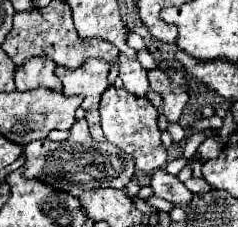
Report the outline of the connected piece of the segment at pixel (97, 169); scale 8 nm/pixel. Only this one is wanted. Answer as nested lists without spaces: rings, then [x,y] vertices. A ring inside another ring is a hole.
[[[76,121],[70,133],[72,135],[62,143],[40,139],[40,141],[32,141],[24,145],[24,165],[20,167],[22,175],[26,179],[44,181],[44,185],[60,189],[72,197],[80,197],[82,193],[98,189],[98,187],[122,189],[132,179],[134,159],[108,141],[104,143],[92,141],[86,121]]]

